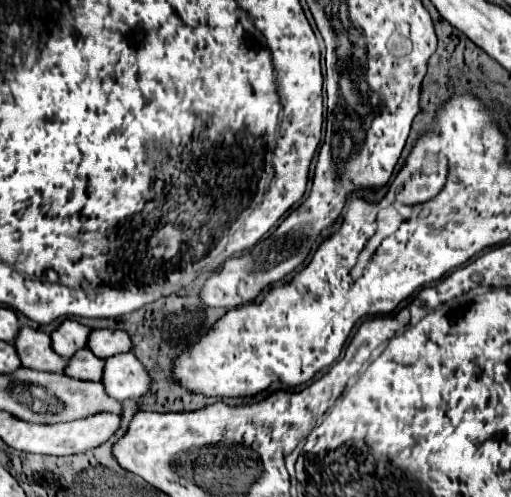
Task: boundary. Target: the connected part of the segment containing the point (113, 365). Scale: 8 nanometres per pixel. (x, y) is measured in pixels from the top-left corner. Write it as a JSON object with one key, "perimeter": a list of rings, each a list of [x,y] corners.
{"perimeter":[[[120,353],[106,359],[102,383],[106,385],[106,393],[110,397],[124,401],[142,397],[150,389],[152,377],[134,353]]]}

